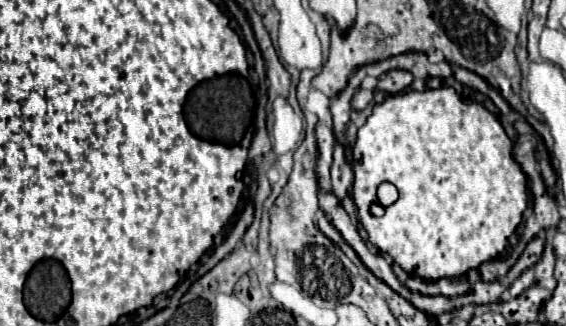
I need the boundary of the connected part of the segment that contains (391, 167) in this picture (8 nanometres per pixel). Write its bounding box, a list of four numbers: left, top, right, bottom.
[353,87,527,281]

